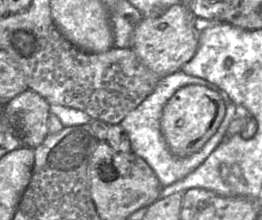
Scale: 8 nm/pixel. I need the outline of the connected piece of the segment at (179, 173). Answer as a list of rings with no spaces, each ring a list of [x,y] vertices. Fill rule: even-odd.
[[[180,69],[179,71],[162,78],[154,91],[120,123],[129,136],[132,152],[149,164],[156,173],[163,187],[170,186],[171,184],[182,180],[198,168],[219,146],[225,137],[231,121],[237,117],[236,105],[232,101],[225,101],[225,116],[217,132],[208,140],[208,142],[197,153],[189,157],[179,158],[173,155],[169,150],[161,131],[163,109],[177,90],[191,84],[203,85],[212,90],[217,90],[217,86],[215,84],[199,77],[187,75]]]

